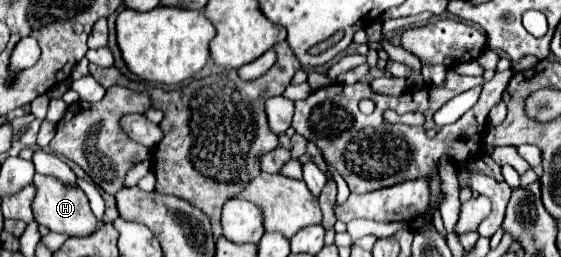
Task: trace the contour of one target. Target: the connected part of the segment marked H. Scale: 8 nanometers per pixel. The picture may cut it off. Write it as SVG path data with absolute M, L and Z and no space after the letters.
M36 173L34 185L38 187L38 193L32 203L32 209L34 209L34 219L40 225L46 225L50 231L56 231L56 233L66 233L70 237L72 235L84 237L98 227L98 221L88 205L88 197L84 195L82 189L72 187L72 185L64 185L58 177L40 175L40 173Z

